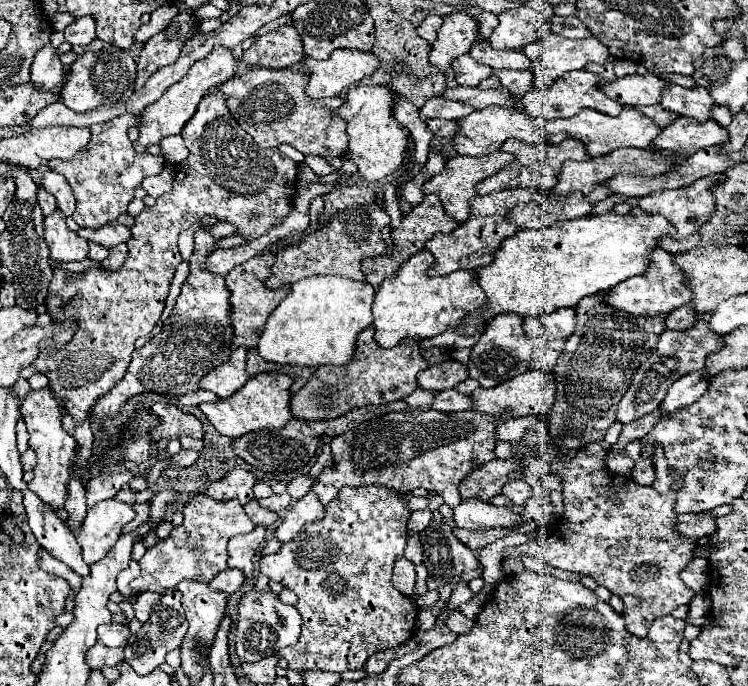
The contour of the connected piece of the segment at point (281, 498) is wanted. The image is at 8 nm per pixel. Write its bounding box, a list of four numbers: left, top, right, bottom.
[258,492,292,512]

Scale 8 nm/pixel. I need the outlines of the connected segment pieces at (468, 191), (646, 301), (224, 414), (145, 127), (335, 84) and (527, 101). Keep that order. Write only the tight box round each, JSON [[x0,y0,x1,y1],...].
[[422,150,514,222],[606,250,694,314],[200,372,294,438],[134,46,238,152],[304,50,380,98],[522,70,622,118]]

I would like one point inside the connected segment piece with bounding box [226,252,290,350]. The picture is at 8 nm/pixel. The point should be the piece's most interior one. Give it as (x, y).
(252, 303)

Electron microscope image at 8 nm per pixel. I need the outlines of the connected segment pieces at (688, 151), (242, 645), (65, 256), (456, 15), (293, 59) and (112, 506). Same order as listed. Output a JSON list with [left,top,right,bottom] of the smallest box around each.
[[652,118,726,158],[234,588,302,662],[44,210,88,260],[430,10,478,72],[244,26,302,68],[76,498,134,564]]

